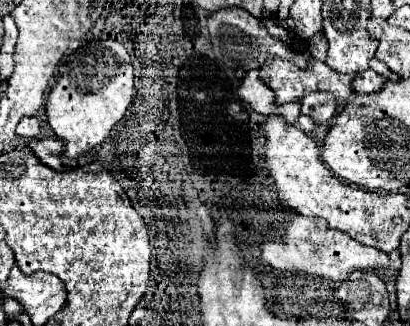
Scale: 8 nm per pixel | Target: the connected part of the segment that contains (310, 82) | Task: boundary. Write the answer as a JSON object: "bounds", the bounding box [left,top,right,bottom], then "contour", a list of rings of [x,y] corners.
{"bounds":[261,58,353,104],"contour":[[[277,58],[275,60],[269,60],[261,68],[261,80],[275,92],[277,104],[293,102],[297,98],[303,98],[309,92],[331,92],[331,94],[337,96],[337,102],[343,102],[343,100],[347,100],[353,94],[353,90],[351,90],[353,76],[335,72],[325,62],[319,62],[319,60],[313,60],[311,62],[311,68],[307,68],[307,70],[301,70],[301,68],[293,66],[291,62],[285,62],[285,60],[277,60]]]}

